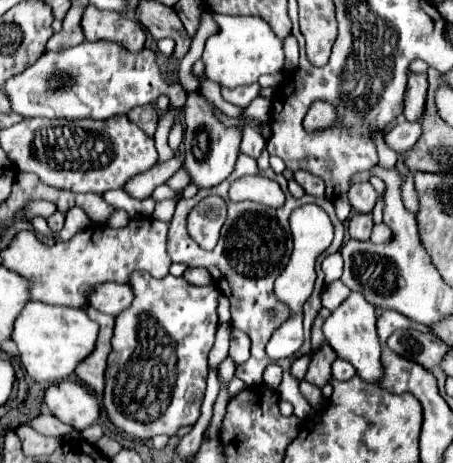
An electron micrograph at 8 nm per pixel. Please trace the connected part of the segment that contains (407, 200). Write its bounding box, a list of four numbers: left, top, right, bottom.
[400,178,418,214]

